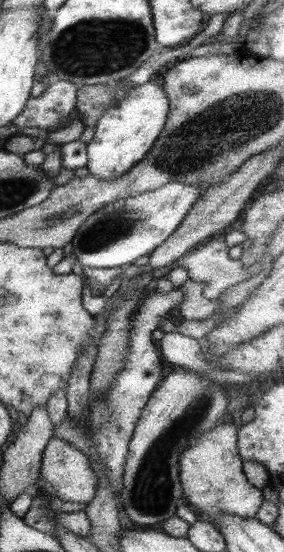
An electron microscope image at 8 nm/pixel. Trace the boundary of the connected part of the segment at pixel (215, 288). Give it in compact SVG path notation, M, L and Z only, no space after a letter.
M213 239L177 258L173 266L165 266L163 273L168 274L174 268L184 266L188 270L188 278L207 284L205 296L209 300L218 299L231 286L249 280L262 270L259 266L244 266L240 259L231 259L229 249L225 241Z

